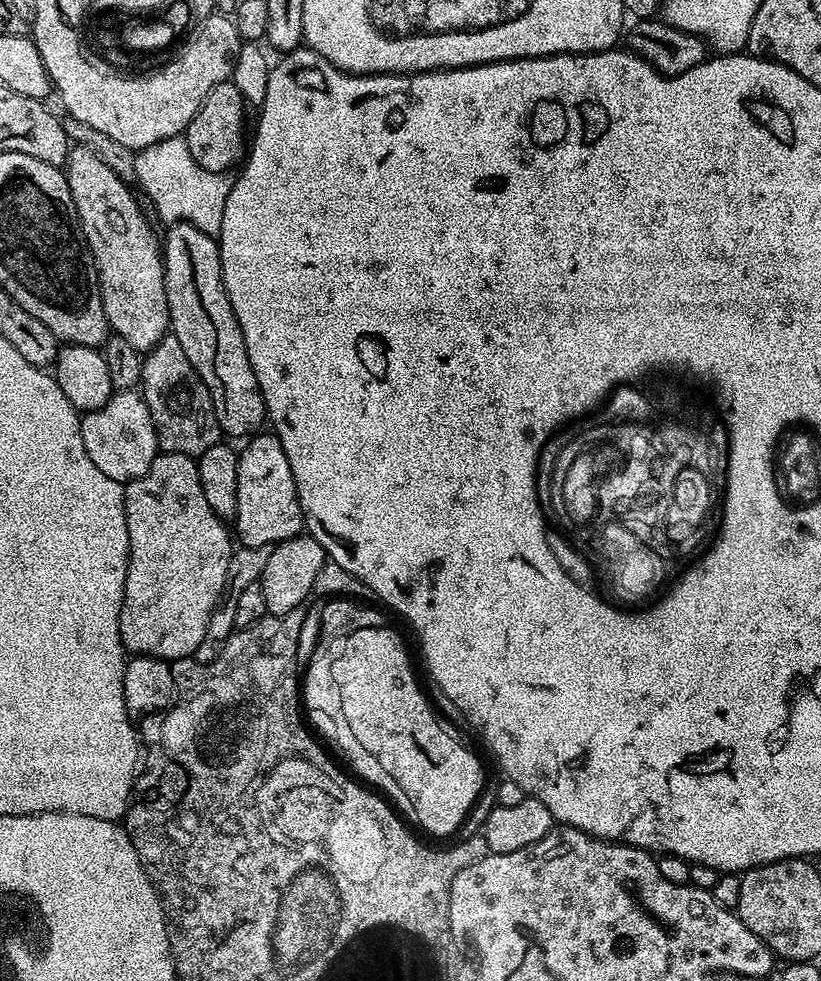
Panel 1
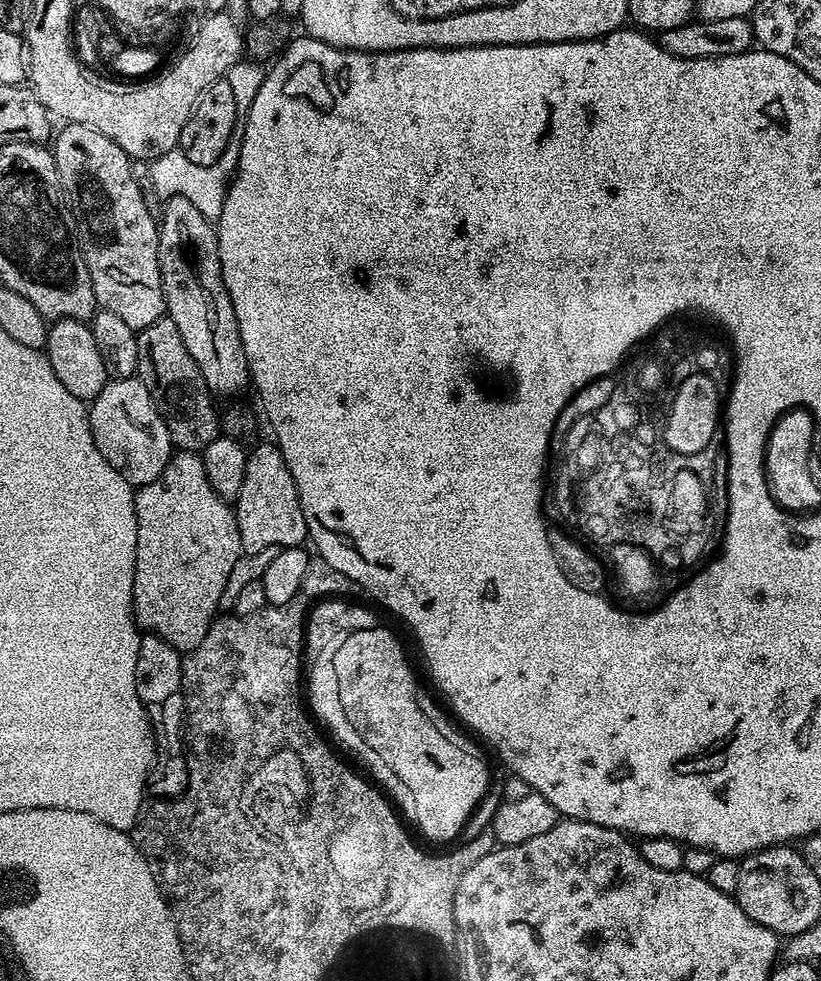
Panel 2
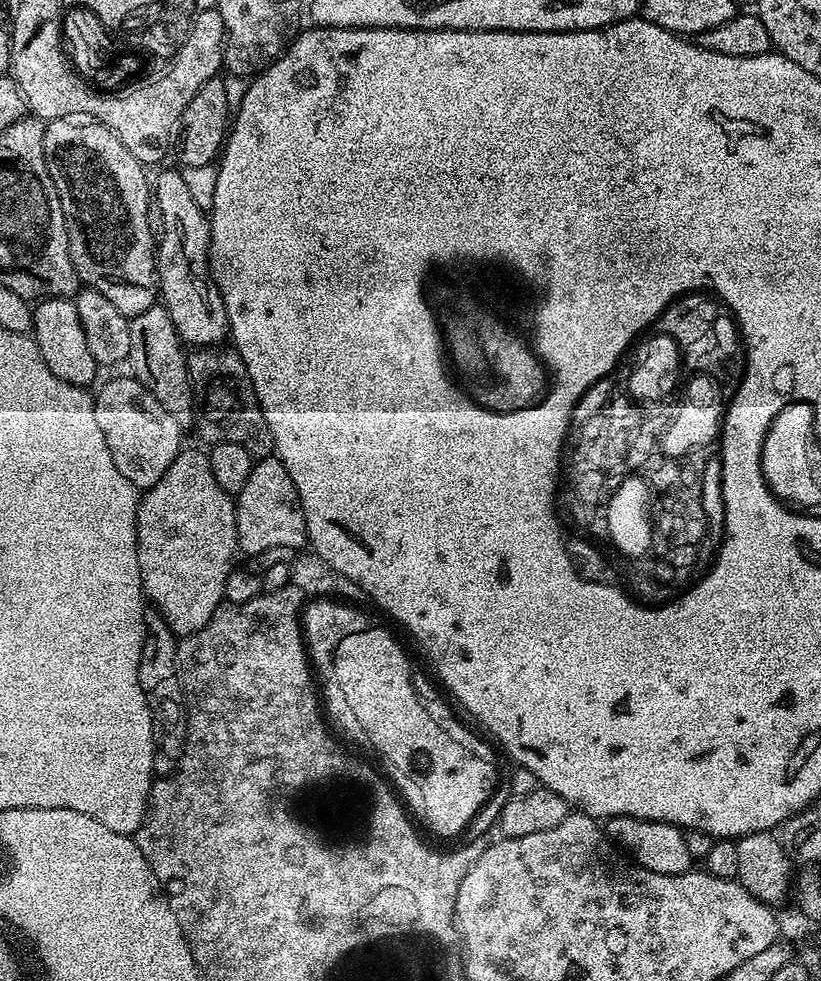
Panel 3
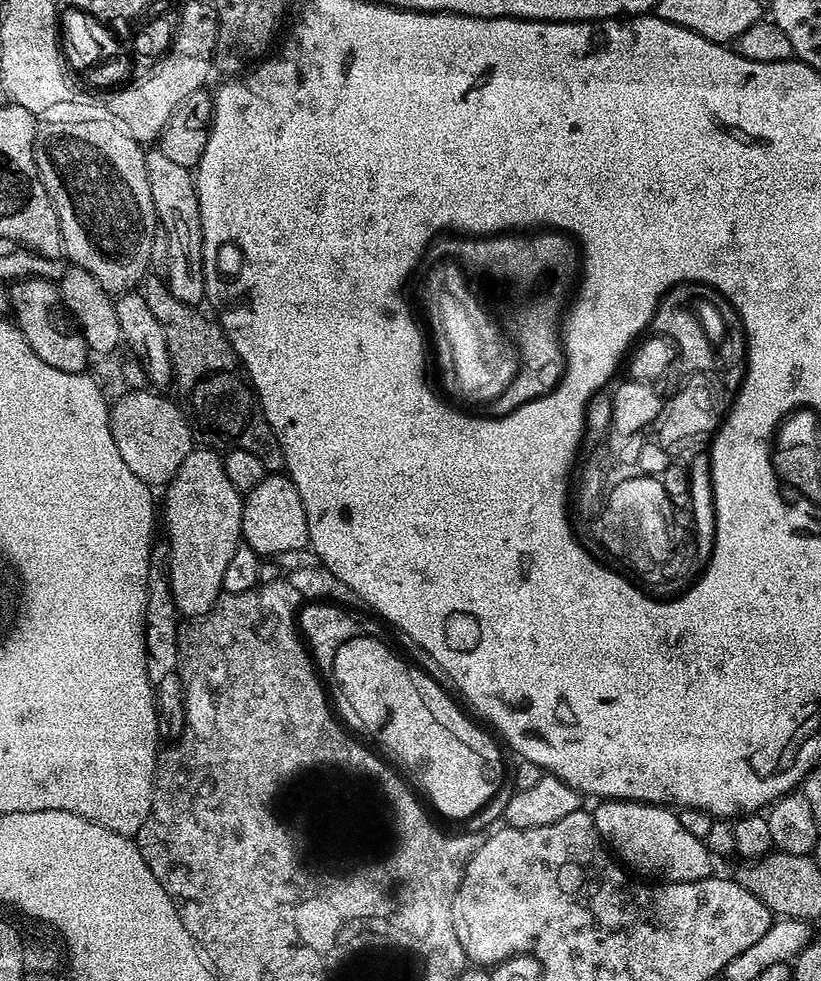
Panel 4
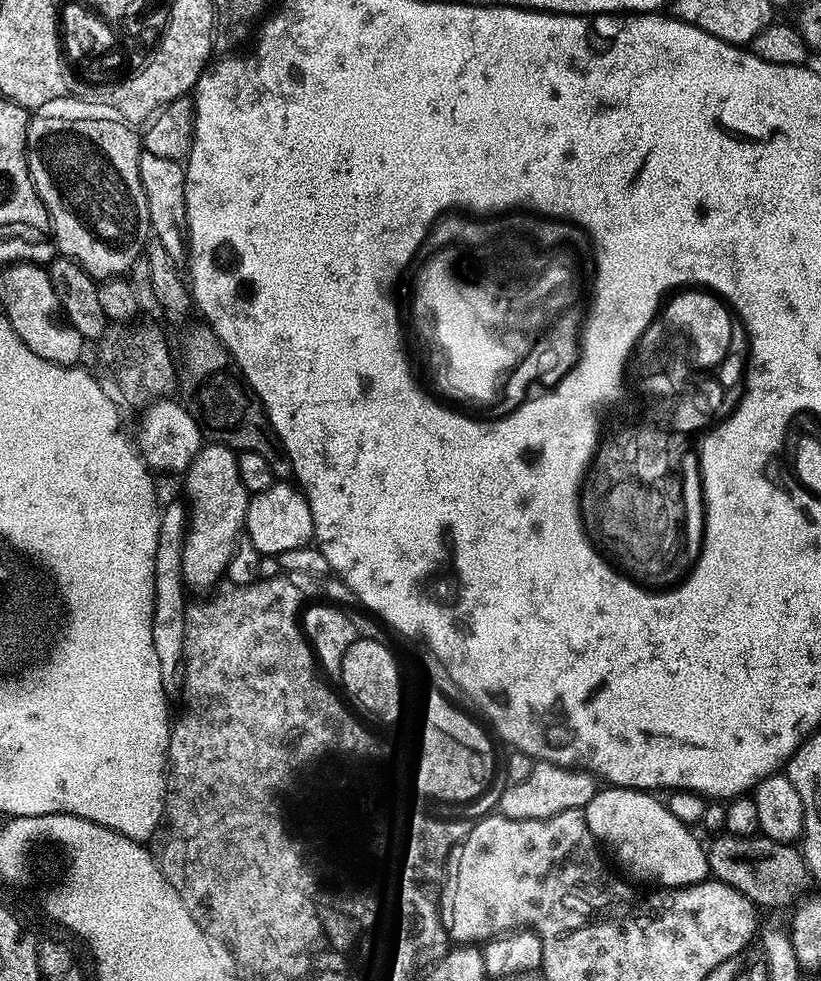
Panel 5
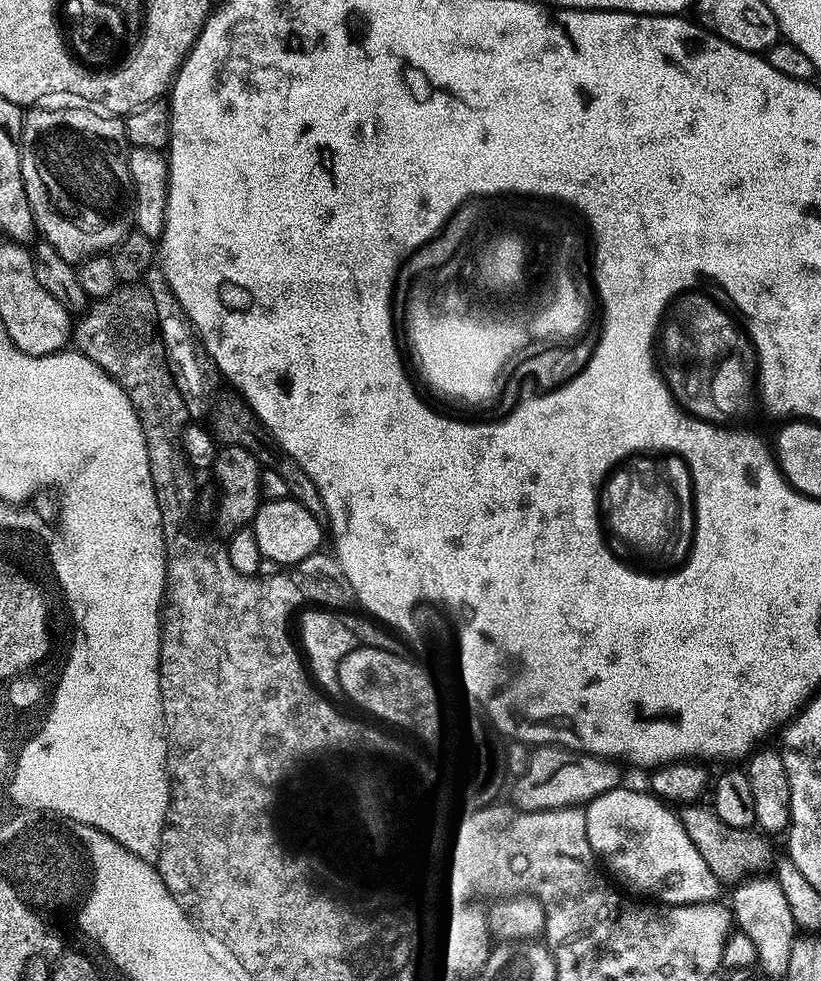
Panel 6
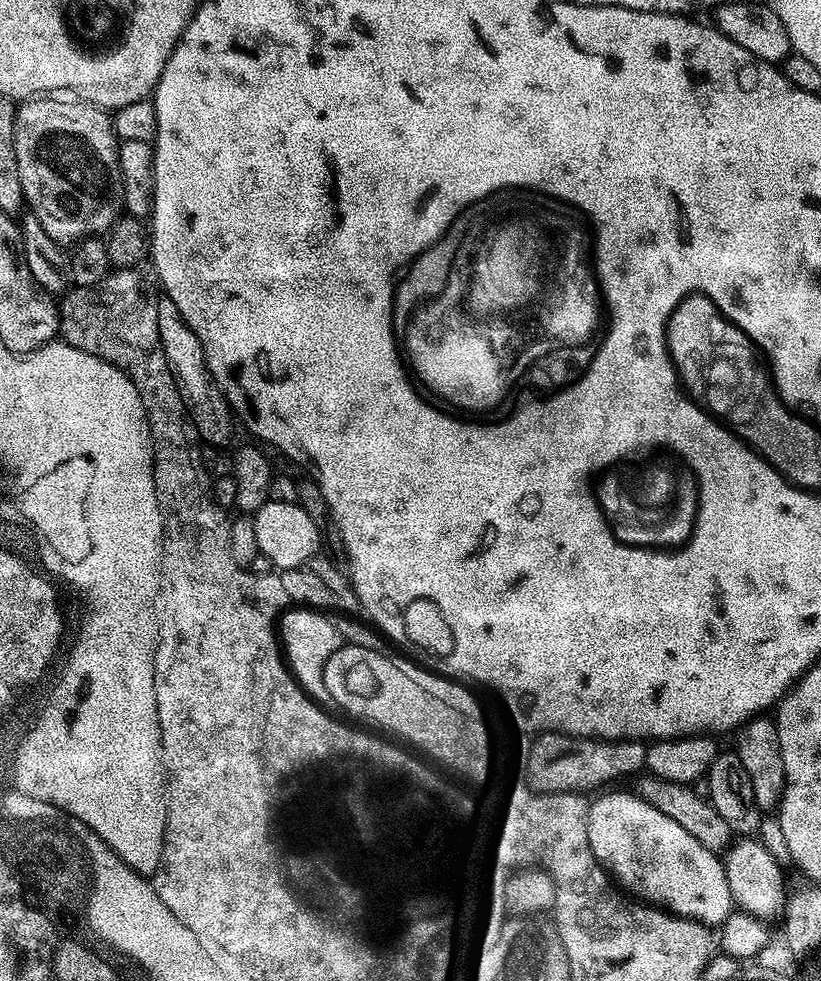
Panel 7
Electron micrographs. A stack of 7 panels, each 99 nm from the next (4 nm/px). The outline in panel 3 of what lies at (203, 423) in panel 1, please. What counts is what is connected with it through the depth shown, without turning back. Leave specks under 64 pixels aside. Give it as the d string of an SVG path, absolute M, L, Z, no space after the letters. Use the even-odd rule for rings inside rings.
M157 302L150 310L142 310L142 314L131 317L128 325L130 354L126 364L127 367L132 367L131 375L146 390L152 392L154 398L162 404L162 409L166 410L182 429L191 429L194 424L194 401L188 373L188 357L170 314L164 309L163 303Z

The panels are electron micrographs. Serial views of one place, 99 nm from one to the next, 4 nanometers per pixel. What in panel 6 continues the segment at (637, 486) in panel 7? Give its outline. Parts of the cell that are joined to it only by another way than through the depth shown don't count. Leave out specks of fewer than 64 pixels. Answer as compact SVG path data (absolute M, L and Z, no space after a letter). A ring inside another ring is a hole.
M678 445L658 446L655 454L650 454L646 450L634 450L617 457L610 470L607 471L606 478L601 484L596 484L594 498L596 532L600 532L600 544L604 544L604 552L608 552L608 556L612 556L612 560L616 560L616 564L620 564L624 572L632 572L632 576L644 576L644 580L673 580L675 576L680 576L680 572L685 572L688 564L692 564L692 556L696 556L696 540L700 540L700 535L696 533L696 513L694 511L694 490L697 486L696 475L688 468L687 457L683 457ZM616 476L632 476L632 480L640 480L640 488L648 488L648 492L652 492L656 500L664 500L664 504L676 504L676 516L680 516L680 512L692 512L688 515L688 548L684 548L684 556L680 556L680 560L668 560L668 552L672 552L672 544L676 544L676 532L668 532L668 548L640 548L640 544L632 544L628 536L620 536L620 532L612 528L612 516L608 516L608 504L604 504L604 500L608 500L608 484L616 484Z

